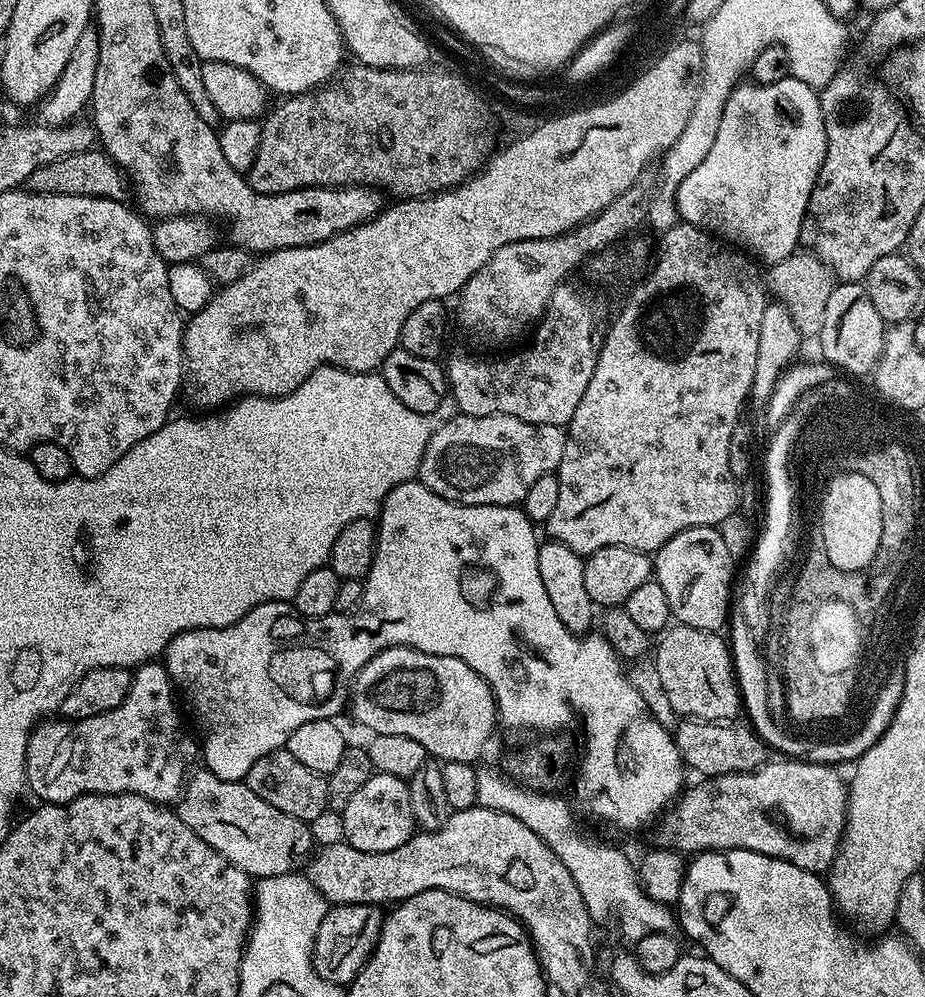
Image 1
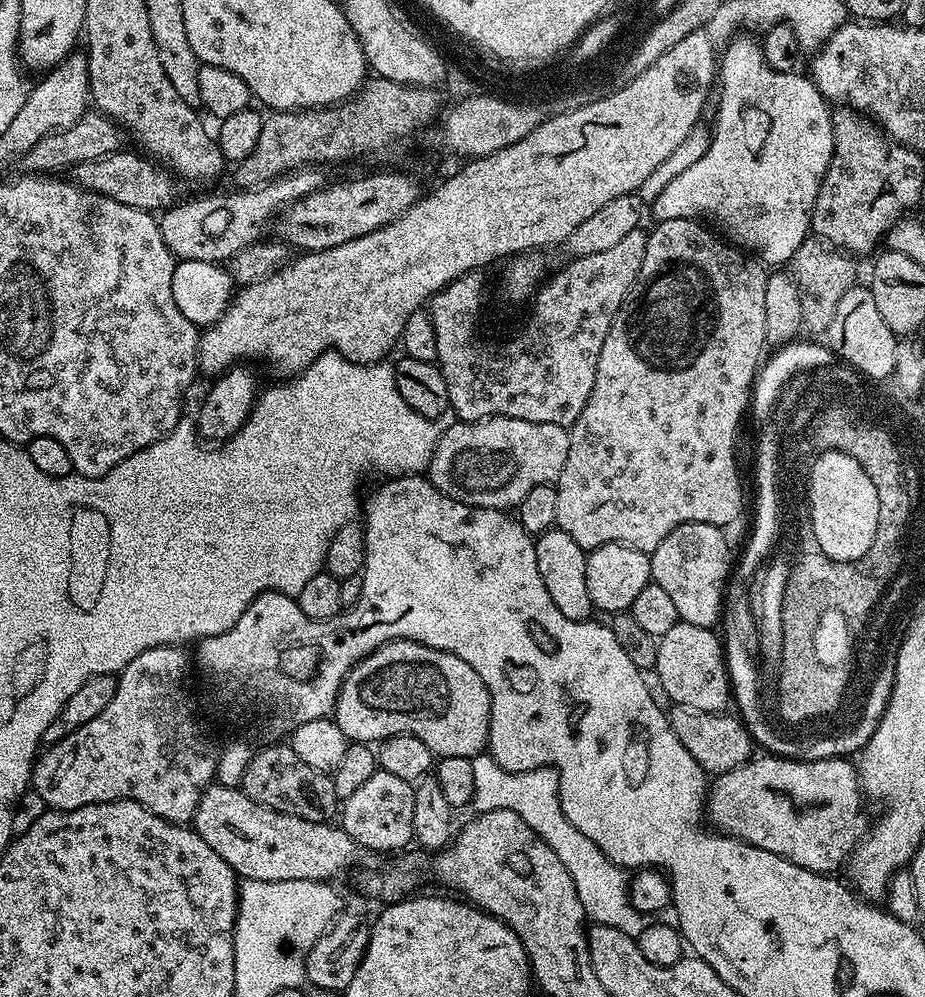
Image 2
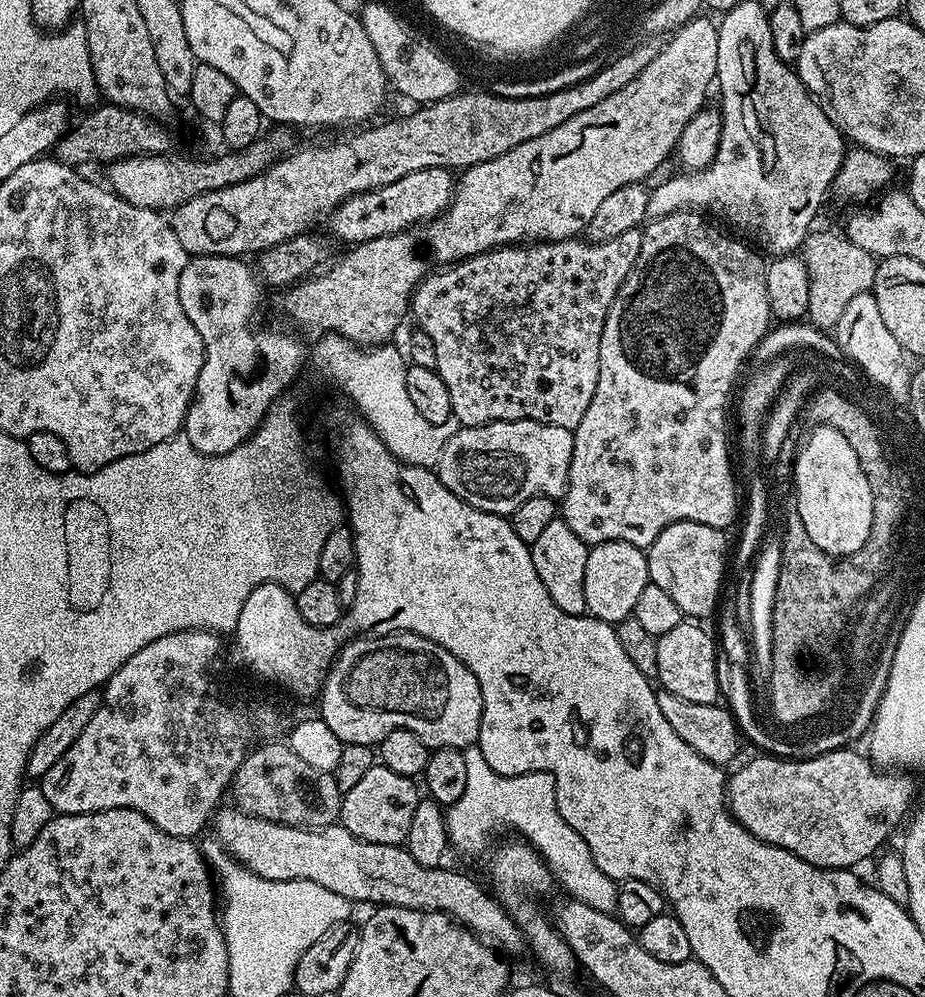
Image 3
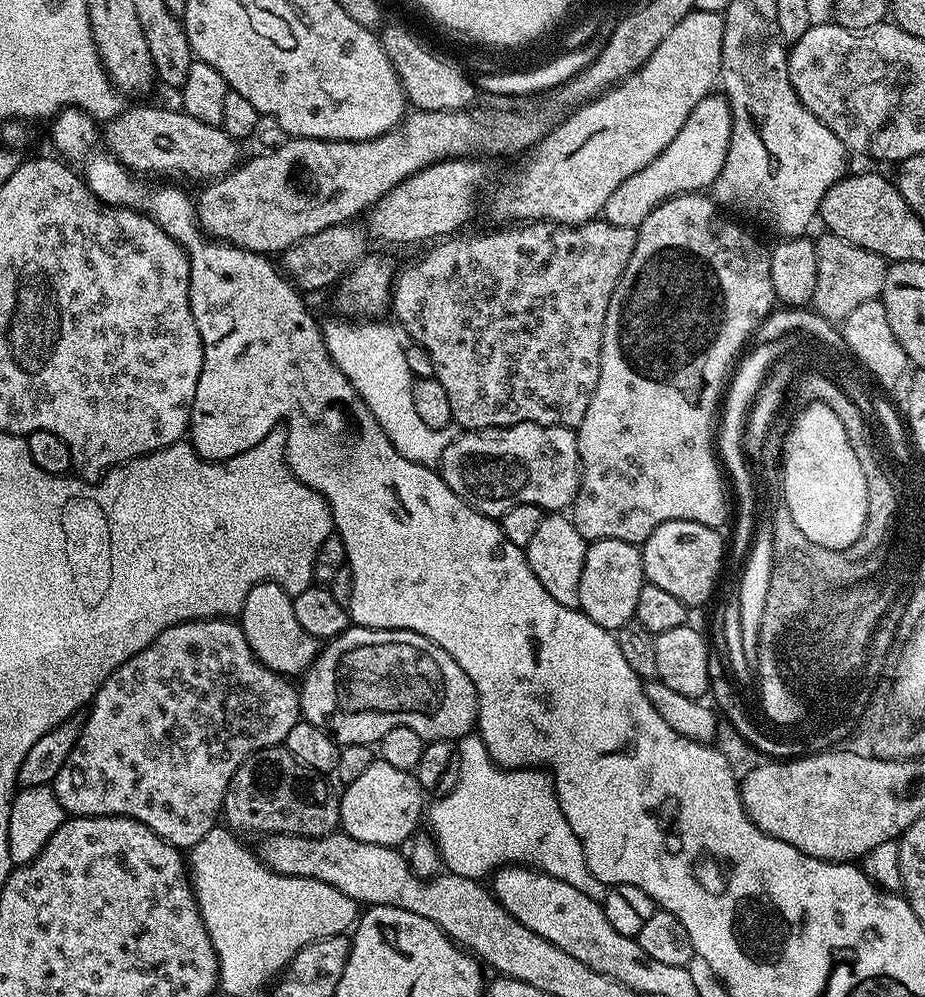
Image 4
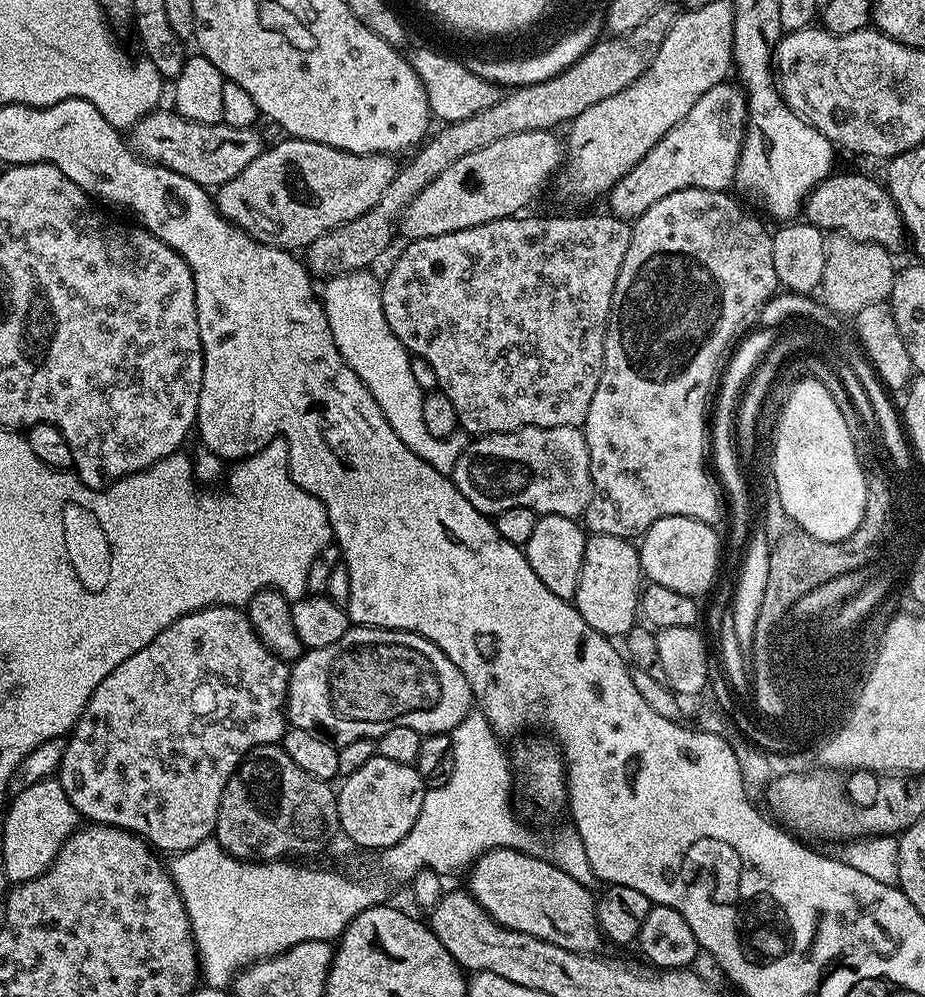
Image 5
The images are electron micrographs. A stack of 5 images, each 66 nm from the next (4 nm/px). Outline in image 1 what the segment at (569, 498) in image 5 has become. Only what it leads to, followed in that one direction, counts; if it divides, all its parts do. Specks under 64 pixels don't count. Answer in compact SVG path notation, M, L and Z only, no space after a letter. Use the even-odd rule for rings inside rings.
M456 414L453 420L444 420L440 429L432 433L430 442L426 442L426 450L422 454L418 479L427 491L438 494L441 500L452 500L456 504L507 504L516 506L526 498L526 490L530 490L530 486L534 486L534 482L538 482L538 478L553 475L559 469L562 462L565 435L564 428L559 428L553 424L522 422L522 418L514 418L513 416L465 416Z

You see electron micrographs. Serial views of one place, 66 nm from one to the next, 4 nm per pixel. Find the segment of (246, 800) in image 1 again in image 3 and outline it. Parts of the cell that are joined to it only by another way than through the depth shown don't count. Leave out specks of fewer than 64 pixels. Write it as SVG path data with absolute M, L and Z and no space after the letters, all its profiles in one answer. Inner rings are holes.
M235 806L223 808L221 807L214 816L215 839L220 841L222 847L230 853L237 864L249 868L262 878L318 882L318 886L326 886L326 890L334 890L334 894L342 894L342 898L353 902L365 900L366 903L372 904L371 906L410 908L419 912L444 912L452 917L455 923L464 925L471 932L475 932L481 940L499 946L505 953L525 951L526 941L520 932L520 927L509 916L504 905L483 883L480 885L478 881L471 880L464 872L455 872L454 869L448 868L449 866L427 868L414 862L414 858L410 858L407 847L366 842L350 834L350 830L346 830L339 822L327 824L324 828L295 828L289 824L279 824L270 822L266 818L251 816Z

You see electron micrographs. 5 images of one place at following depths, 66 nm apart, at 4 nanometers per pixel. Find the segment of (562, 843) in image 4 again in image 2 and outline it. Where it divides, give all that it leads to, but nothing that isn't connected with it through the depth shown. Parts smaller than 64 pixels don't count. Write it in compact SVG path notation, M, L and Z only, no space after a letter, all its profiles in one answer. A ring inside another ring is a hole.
M481 754L472 757L474 766L474 808L477 813L490 810L514 810L548 843L548 848L558 854L562 866L570 870L570 878L574 878L574 886L578 890L578 898L584 907L585 917L592 924L614 926L614 930L622 930L622 934L633 938L639 936L640 931L646 927L645 913L634 910L628 897L628 881L625 869L619 868L586 834L570 823L570 818L562 814L560 801L560 775L555 768L535 768L529 772L507 772L494 762L491 756Z

